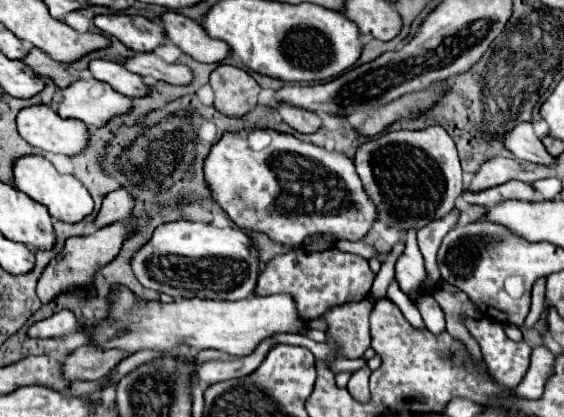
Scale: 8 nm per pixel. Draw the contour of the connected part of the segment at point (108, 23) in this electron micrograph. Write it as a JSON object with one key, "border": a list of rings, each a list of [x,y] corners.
{"border":[[[96,16],[94,24],[134,52],[154,52],[166,42],[164,28],[144,16]]]}

